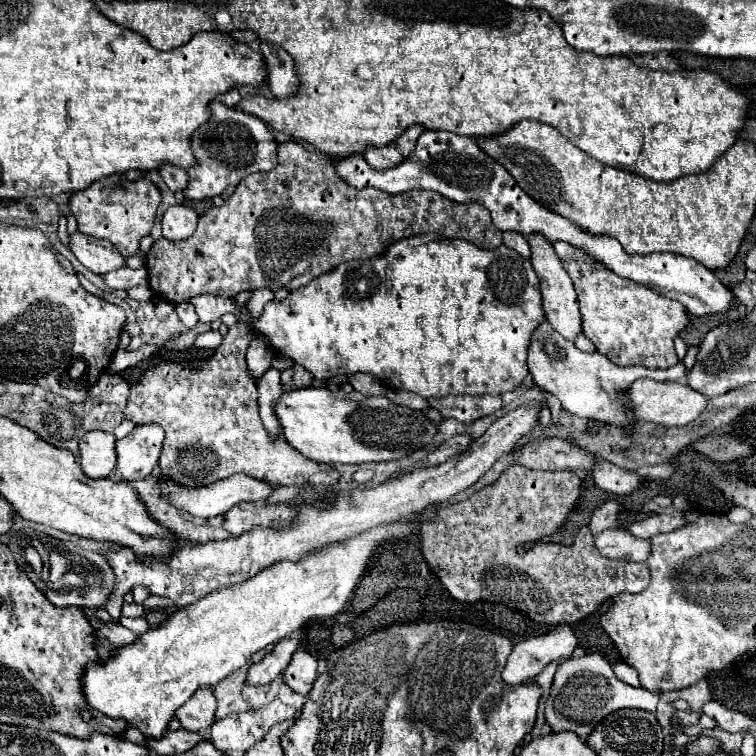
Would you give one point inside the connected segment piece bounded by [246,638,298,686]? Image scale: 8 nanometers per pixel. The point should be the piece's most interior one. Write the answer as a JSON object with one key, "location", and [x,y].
{"location":[274,663]}

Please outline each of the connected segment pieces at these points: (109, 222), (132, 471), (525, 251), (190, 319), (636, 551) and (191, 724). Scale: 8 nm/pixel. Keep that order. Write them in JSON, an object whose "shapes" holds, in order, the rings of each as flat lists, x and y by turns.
{"shapes":[[[114,174,108,178,96,180,86,190,76,192,70,200,70,206,72,206,72,214,78,220,80,232,112,242,114,248,126,258,136,254,140,238,150,234,156,218,156,208,160,202,162,202,162,194,158,186,146,180,146,176,144,180,128,182,124,176]],[[156,424,136,426,128,436,116,440,116,472,122,480,142,480,158,464,164,430]],[[504,232,504,244,508,248,514,248,524,258,530,258,530,246,528,246,528,240,524,238,524,234,520,234,520,232]],[[182,302,182,304,176,304,176,312,180,316,180,320,184,322,186,328,194,328,200,320,198,320,198,314,194,310,194,306,190,302]],[[604,530,602,534,596,534,596,548,602,556,614,560,646,562,650,556,650,540,632,536,626,530]],[[200,688,192,700,182,704,176,710,176,718,182,722,184,730,202,732,214,724,216,716,216,698,210,688]]]}

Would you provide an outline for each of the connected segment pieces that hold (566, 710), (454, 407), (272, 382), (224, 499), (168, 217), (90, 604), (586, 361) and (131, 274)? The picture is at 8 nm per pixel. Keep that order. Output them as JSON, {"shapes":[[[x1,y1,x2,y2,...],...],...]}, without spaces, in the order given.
{"shapes":[[[584,654,582,658,570,658,564,660,554,676,552,688,548,692,546,698,546,722,550,724,552,732,562,732,562,730,570,730,574,734,578,734,582,740,586,740,592,732,592,728,596,728,596,724,622,708,636,708,636,710,644,710,644,712,656,712,656,704,660,700,660,694,656,692,648,692,642,686,634,688,622,680,616,678,610,662,598,654]],[[446,396,440,400,432,398,430,404,444,418,450,418,452,414,452,418,458,422,472,422,502,408,502,400,498,396,452,396,452,402,450,396]],[[270,368,258,380,258,390,260,390,260,418,262,418,262,424,270,432,270,436,278,436,280,434,280,422,274,416,274,400,282,394,280,370]],[[232,474,224,480,218,480,210,486,202,486,202,488,184,488,180,484,174,484,170,480,160,478,160,488,164,492,164,496,180,510,188,510,194,516,202,516,202,518,212,518,218,514,226,514,232,506,240,504,240,502,256,502,256,500,266,500,272,494,272,486,264,480,256,480,252,476,246,474]],[[170,206,162,218,162,236,168,240,186,240,196,230,196,212,188,206]],[[22,528,14,532,10,536,8,548,16,558,16,564,26,572,26,576,36,584,36,588,58,608,100,608,108,604,112,586,116,586,116,576,102,554,90,550,86,552,72,542,56,540,36,528]],[[542,322,532,334,532,342,528,348,528,370,534,382,542,390,552,392,562,402,562,408,568,410,570,414,612,424,626,432,632,432,636,420,632,420,632,406,624,398,624,392,628,392,630,384,636,378,680,382,684,380,686,374,682,362,666,370,644,368,644,366,626,366,626,368,616,366,600,352,588,352,588,354,580,352,570,340,564,340,548,322]],[[124,266,124,268,118,268,116,272,104,274,102,278,106,280,106,284,110,288,116,288,116,290,120,290,120,288,132,288,132,286,138,286,138,284,148,286,148,272,146,272,146,268,134,270,134,268]]]}

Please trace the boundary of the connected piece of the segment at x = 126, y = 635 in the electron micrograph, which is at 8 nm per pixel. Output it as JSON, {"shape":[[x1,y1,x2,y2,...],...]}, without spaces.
{"shape":[[98,622,98,634,100,636,106,636,108,642,116,644,118,648,122,648,124,644,130,644,132,640,136,640,136,634,130,632,128,628,124,628,122,624,100,624]]}

